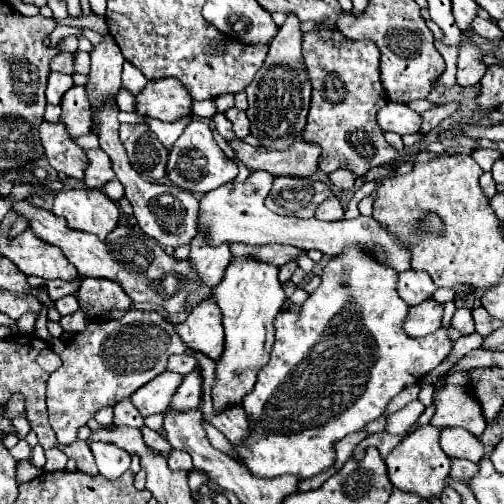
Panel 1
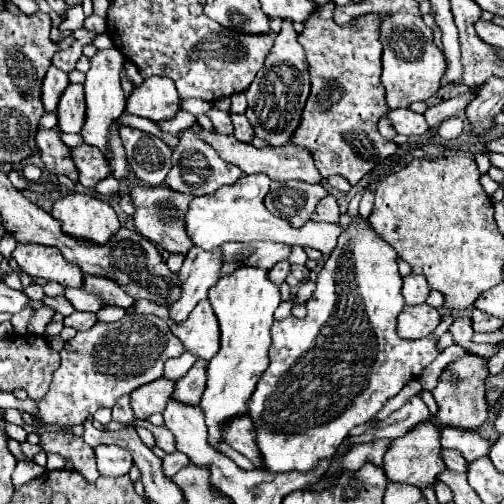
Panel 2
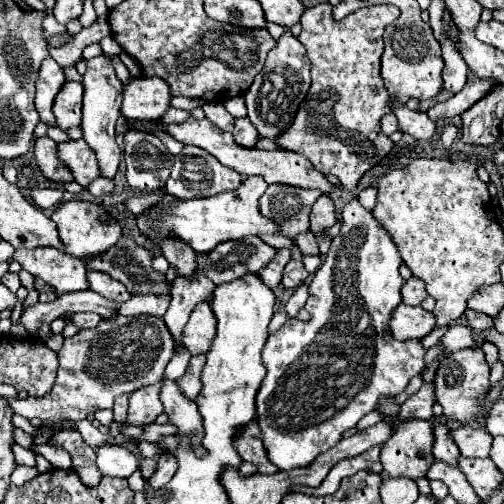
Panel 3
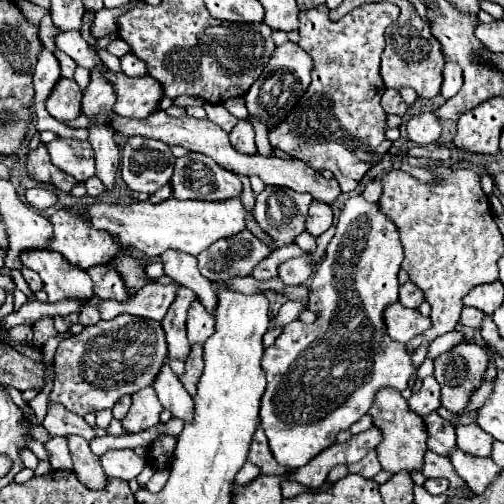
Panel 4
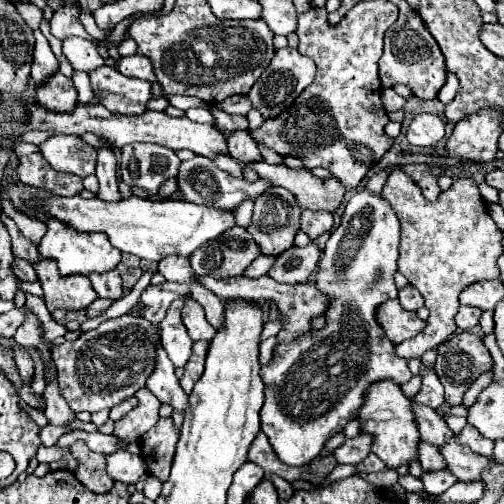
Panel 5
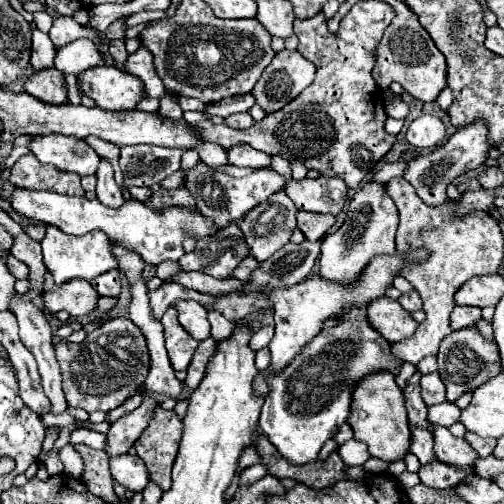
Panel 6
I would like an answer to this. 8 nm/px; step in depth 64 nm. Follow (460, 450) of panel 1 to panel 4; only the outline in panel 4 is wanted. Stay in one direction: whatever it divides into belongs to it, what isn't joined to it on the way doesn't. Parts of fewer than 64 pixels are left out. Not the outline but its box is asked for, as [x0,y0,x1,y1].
[456,424,494,456]

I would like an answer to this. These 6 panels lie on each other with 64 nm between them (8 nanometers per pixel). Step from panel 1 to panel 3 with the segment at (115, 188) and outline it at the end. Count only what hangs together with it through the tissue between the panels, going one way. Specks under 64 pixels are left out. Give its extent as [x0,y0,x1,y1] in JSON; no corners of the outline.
[88,178,114,196]

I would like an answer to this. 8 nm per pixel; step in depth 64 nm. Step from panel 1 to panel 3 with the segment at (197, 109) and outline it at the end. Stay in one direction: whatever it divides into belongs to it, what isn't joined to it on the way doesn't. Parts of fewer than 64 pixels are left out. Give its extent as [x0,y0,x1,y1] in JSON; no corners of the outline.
[170,97,204,112]

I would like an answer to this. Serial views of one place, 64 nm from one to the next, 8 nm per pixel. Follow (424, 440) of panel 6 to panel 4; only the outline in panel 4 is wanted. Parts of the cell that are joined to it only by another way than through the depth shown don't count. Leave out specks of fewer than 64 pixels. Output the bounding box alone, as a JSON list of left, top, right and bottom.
[422,450,470,498]

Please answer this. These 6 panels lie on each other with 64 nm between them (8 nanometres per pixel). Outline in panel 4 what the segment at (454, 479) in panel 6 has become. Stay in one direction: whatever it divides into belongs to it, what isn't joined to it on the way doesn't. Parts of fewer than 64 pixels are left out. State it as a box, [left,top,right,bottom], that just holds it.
[424,478,448,496]

